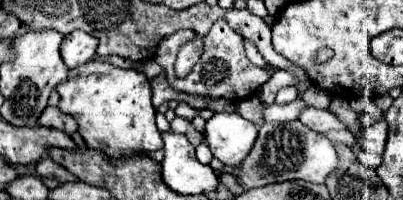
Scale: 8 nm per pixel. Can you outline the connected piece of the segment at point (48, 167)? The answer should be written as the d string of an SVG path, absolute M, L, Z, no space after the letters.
M44 157L44 159L40 159L36 165L34 165L34 169L36 169L36 173L40 175L40 177L50 177L50 179L58 179L60 183L68 183L68 181L76 181L76 177L70 173L70 171L66 171L64 167L60 167L58 163L54 163L50 157Z

